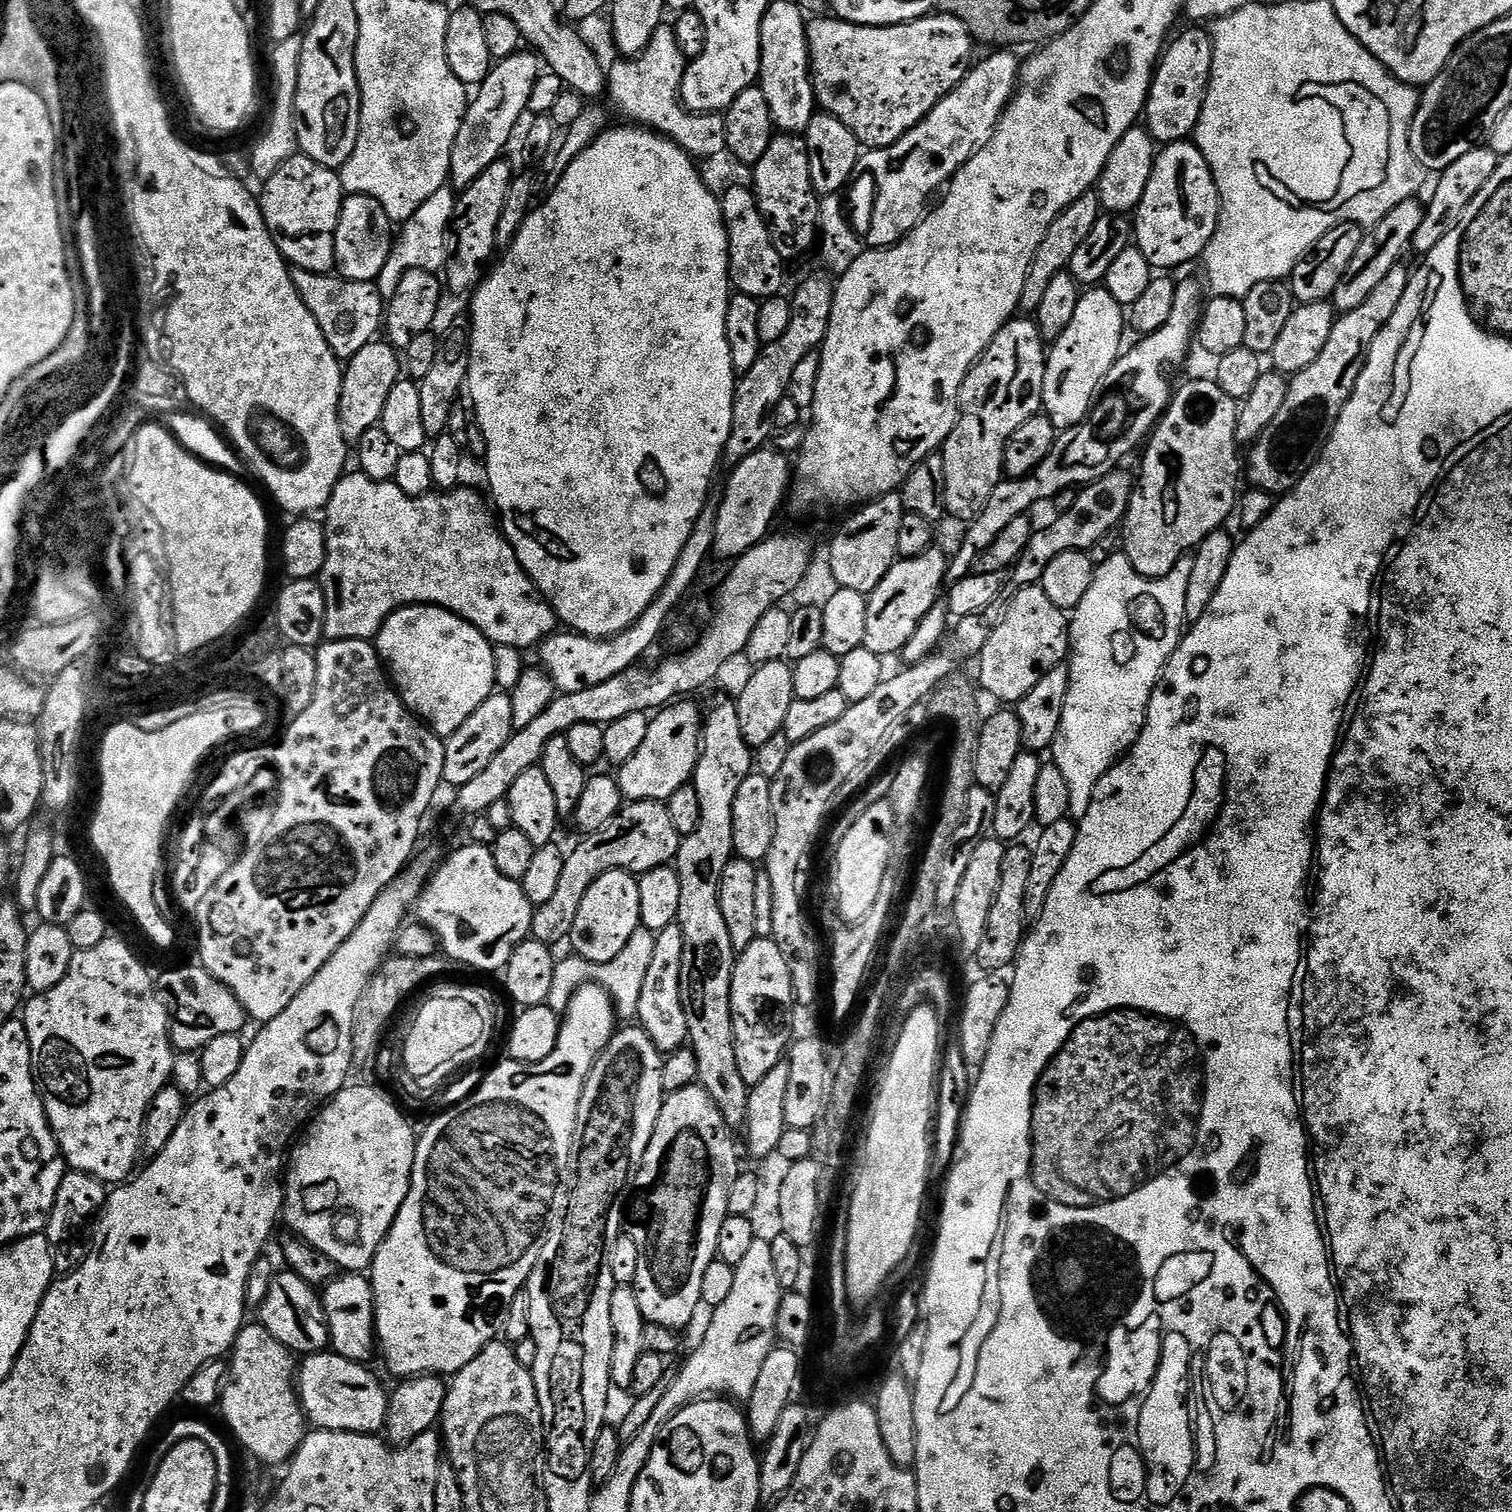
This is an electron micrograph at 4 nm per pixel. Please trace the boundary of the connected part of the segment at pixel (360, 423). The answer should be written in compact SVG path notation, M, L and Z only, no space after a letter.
M375 340L352 356L344 371L343 394L340 396L340 425L349 442L358 442L363 434L381 423L390 390L402 376L399 353L391 344Z

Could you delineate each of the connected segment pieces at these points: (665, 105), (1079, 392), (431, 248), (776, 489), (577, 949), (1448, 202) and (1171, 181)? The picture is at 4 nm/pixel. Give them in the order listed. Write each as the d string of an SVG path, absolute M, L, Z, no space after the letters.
M663 24L641 56L619 59L612 68L609 67L606 92L633 123L672 139L693 159L705 160L727 149L726 118L719 113L693 114L680 103L681 82L687 65L688 58L681 50L675 29Z
M1092 286L1081 291L1080 301L1074 309L1074 318L1070 321L1070 326L1066 326L1059 338L1051 341L1048 353L1042 412L1050 418L1057 433L1074 430L1088 419L1088 413L1092 411L1098 399L1106 374L1110 374L1110 370L1122 355L1122 349L1125 347L1124 328L1126 332L1126 308L1116 301L1114 294L1110 294L1103 286Z
M446 186L438 190L429 201L424 202L413 218L405 221L402 230L404 232L401 236L399 233L390 258L384 264L376 281L377 288L385 300L391 300L395 291L398 290L402 274L414 269L435 273L443 271L444 264L448 260L448 238L457 199L457 193L451 187Z
M772 446L759 448L754 454L742 458L731 469L732 477L728 480L726 496L722 508L717 509L716 534L713 553L727 562L735 561L737 556L746 554L754 546L768 539L773 531L772 523L780 512L784 500L789 499L794 483L794 464Z
M607 872L586 890L586 898L582 898L582 907L578 910L578 919L574 921L574 930L570 937L575 955L589 960L591 964L605 964L622 950L626 950L626 942L634 938L634 930L642 927L640 911L640 882L630 872Z
M1477 146L1474 150L1470 150L1470 154L1462 154L1458 162L1446 166L1446 170L1439 173L1437 180L1440 181L1436 184L1436 193L1433 194L1432 201L1427 201L1422 226L1418 226L1418 232L1414 234L1410 245L1413 253L1416 251L1420 252L1419 254L1427 254L1430 250L1434 250L1434 246L1438 246L1438 242L1442 242L1442 238L1446 238L1446 234L1450 234L1450 230L1458 226L1470 202L1474 202L1478 190L1482 190L1482 186L1486 186L1486 182L1494 178L1494 170L1501 159L1498 154L1494 154L1492 148Z
M1188 140L1163 145L1156 153L1150 182L1146 182L1146 194L1142 194L1142 202L1134 213L1134 244L1142 250L1142 254L1146 254L1146 262L1150 262L1156 270L1172 270L1168 268L1180 268L1191 260L1199 261L1210 238L1214 238L1214 230L1219 221L1219 188L1202 150Z

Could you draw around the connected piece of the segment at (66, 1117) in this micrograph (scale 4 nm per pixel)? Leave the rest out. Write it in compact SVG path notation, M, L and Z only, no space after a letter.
M115 938L98 942L98 946L94 946L90 950L77 951L70 962L70 970L66 974L66 978L62 978L62 982L58 982L58 986L54 986L49 992L41 992L31 998L32 1001L29 999L23 1005L22 1019L30 1034L32 1069L36 1072L36 1083L40 1085L40 1095L44 1098L48 1121L60 1144L64 1163L71 1171L85 1172L87 1176L103 1180L105 1185L119 1185L121 1182L127 1181L137 1171L136 1159L142 1156L144 1120L148 1117L148 1107L173 1079L172 1068L175 1066L176 1056L172 1047L168 1005L164 1003L161 993L154 983L154 976L144 969L143 962L122 941L115 940Z

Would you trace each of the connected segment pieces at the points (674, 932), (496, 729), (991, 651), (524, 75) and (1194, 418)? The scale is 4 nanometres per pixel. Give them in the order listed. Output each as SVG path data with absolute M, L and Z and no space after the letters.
M679 923L666 926L666 930L656 933L654 958L650 961L650 971L642 986L642 998L638 998L635 1019L639 1027L650 1034L658 1050L665 1054L676 1052L689 1043L686 1010L682 1002L682 962L684 961L684 935Z
M497 690L490 698L486 698L486 702L482 702L482 706L478 706L478 710L474 710L474 714L458 728L453 736L447 737L444 745L444 784L448 786L453 784L453 789L458 790L466 782L482 774L482 770L486 770L486 766L494 762L494 754L498 754L502 746L506 746L513 731L512 697L507 691Z
M1024 586L1019 591L978 657L979 687L994 694L1004 706L1019 704L1050 670L1061 667L1070 656L1070 620L1065 609L1054 606L1039 586Z
M520 50L504 60L495 61L490 74L475 89L450 158L450 184L453 189L469 188L479 176L486 174L486 170L505 155L504 147L511 142L512 131L526 116L534 82L542 75L541 57L535 51L527 51Z
M1215 379L1208 380L1192 380L1189 384L1184 384L1175 389L1172 397L1172 403L1168 405L1167 412L1160 417L1160 423L1156 425L1150 439L1147 441L1144 452L1144 465L1140 468L1140 476L1138 474L1138 487L1132 495L1132 501L1129 502L1128 513L1123 519L1122 531L1124 530L1124 545L1122 551L1125 556L1130 558L1130 562L1134 566L1134 570L1138 570L1138 574L1142 574L1151 580L1160 580L1166 574L1170 574L1170 570L1174 570L1174 566L1178 561L1185 559L1206 537L1212 532L1219 532L1225 527L1224 524L1228 519L1233 519L1234 513L1238 508L1238 491L1240 480L1242 484L1242 460L1236 457L1238 445L1236 442L1236 423L1238 422L1238 404L1237 401L1231 400L1222 389L1216 385Z

